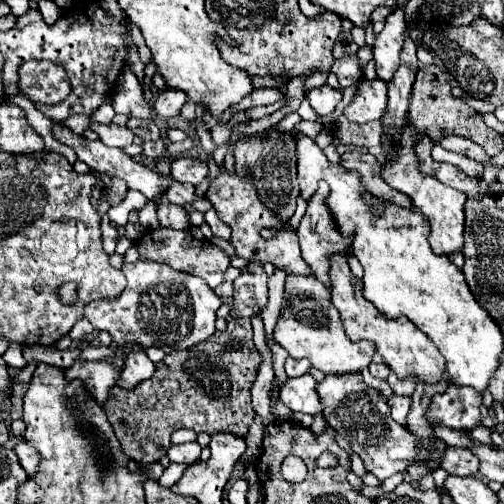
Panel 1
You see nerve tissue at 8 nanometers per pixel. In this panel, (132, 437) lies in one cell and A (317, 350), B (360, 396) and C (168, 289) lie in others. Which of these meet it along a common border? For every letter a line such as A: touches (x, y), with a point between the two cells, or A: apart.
A: apart
B: apart
C: touches (192, 346)

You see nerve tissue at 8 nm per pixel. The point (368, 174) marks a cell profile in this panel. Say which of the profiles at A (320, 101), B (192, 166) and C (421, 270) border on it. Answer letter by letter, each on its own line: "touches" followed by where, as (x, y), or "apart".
A: apart
B: apart
C: touches (369, 191)

